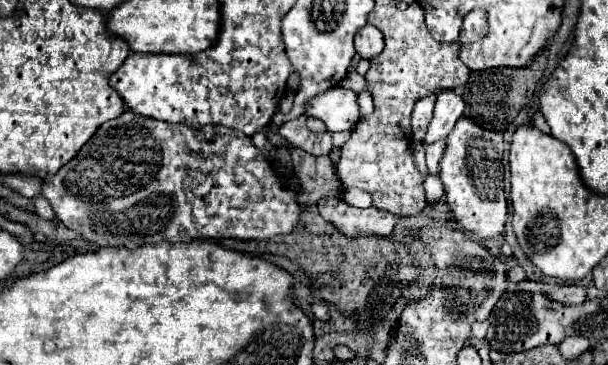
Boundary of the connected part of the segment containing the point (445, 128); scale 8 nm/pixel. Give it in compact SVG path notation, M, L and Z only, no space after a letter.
M441 91L437 95L435 115L433 115L433 121L429 123L425 143L433 143L441 137L447 137L453 131L457 119L463 115L463 109L465 109L463 97L459 97L453 91Z

